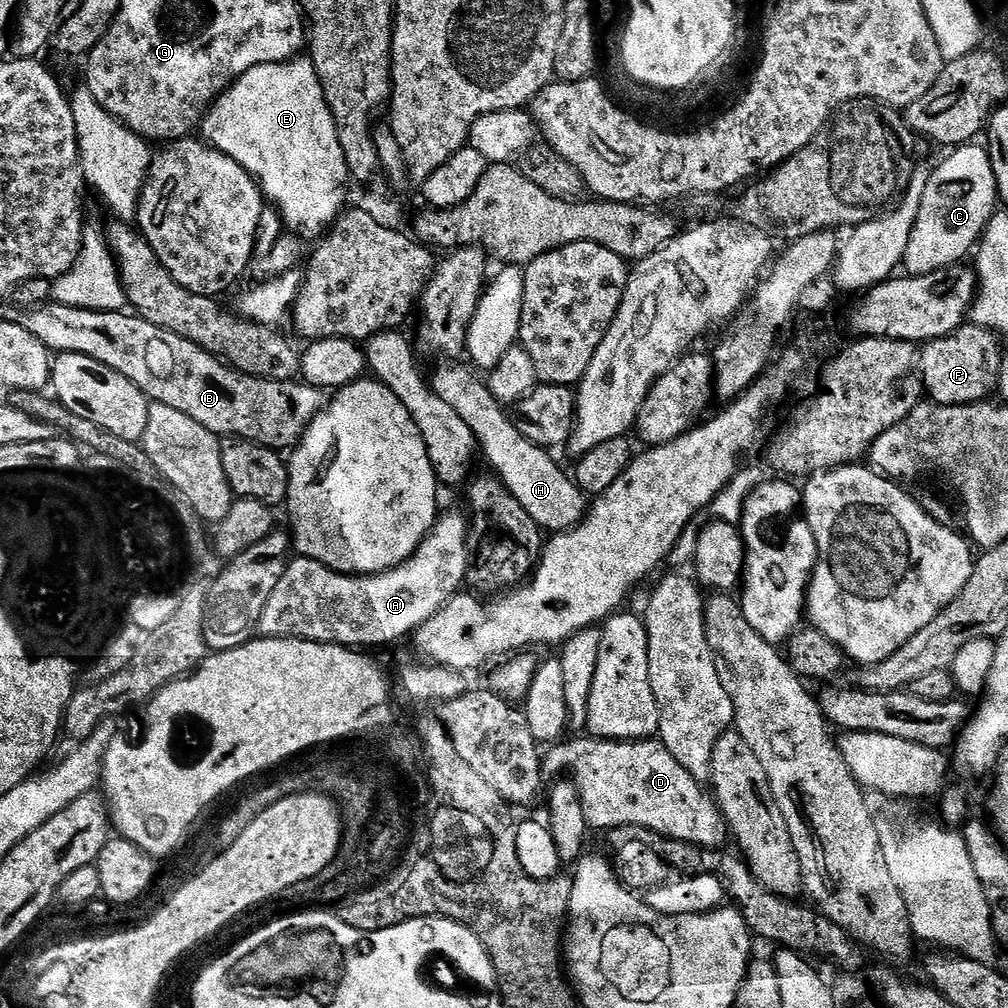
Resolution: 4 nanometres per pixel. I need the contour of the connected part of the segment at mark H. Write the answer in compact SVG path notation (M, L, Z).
M440 368L430 376L433 392L470 426L479 451L484 452L493 473L503 485L503 491L516 499L516 504L540 528L549 528L549 533L566 532L578 523L576 512L583 513L586 497L571 475L568 476L552 461L553 453L546 448L539 448L512 425L511 417L502 412L502 404L496 400L483 379L476 380L475 371L467 372L464 368Z

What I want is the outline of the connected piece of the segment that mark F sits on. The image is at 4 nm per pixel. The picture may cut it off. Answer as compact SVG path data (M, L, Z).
M965 322L955 328L949 336L927 341L918 352L918 376L924 379L924 388L934 404L979 404L996 384L1000 372L1000 344L997 333L980 328L977 324Z

